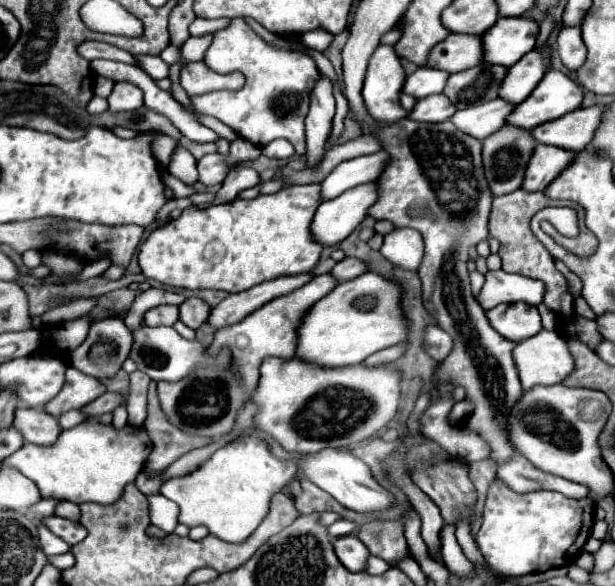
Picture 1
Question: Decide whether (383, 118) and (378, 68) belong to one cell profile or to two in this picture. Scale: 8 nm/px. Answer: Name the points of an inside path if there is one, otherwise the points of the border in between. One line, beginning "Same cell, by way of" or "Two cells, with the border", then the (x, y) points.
Same cell, by way of (372, 94)

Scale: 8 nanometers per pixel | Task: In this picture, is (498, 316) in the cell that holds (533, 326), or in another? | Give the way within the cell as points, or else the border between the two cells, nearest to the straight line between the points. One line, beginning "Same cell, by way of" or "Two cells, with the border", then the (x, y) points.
Same cell, by way of (512, 327)

